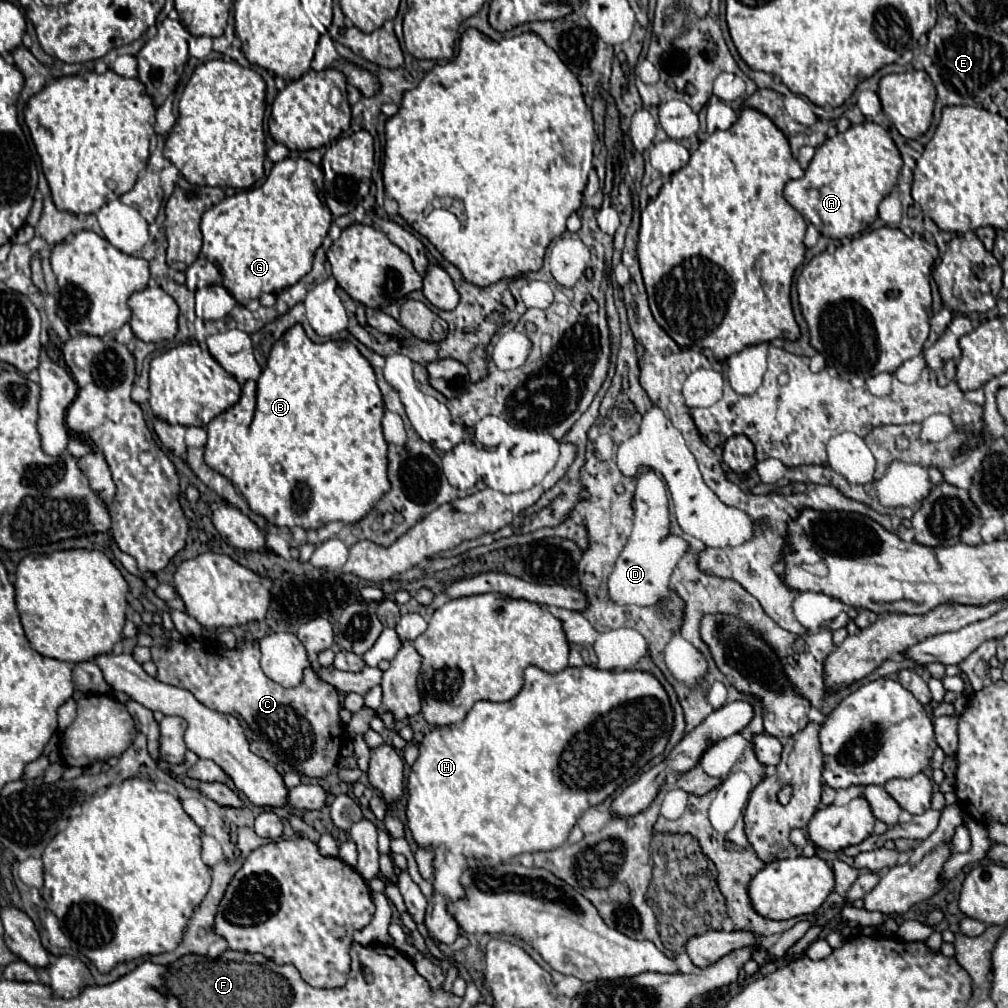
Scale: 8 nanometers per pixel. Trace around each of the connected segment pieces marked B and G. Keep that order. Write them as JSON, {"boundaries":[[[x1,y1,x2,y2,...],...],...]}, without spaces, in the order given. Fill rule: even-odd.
{"boundaries":[[[297,324,273,344,267,368,261,372,259,380,247,381,241,400,209,422,205,462,209,468,229,478,245,496,249,508,269,524,279,528,303,526,305,530,317,530,333,520,355,524,367,516,389,490,385,458,371,458,371,454,385,454,387,446,377,446,375,442,357,446,347,428,381,426,383,412,385,406,375,372,355,344,345,340,315,344,307,338,303,326]],[[305,158,277,162,259,188,223,198,201,220,203,256,223,274,223,286,245,306,267,292,281,292,299,282,313,262,315,250,331,226,331,212,319,198,316,185,323,185,320,166]]]}

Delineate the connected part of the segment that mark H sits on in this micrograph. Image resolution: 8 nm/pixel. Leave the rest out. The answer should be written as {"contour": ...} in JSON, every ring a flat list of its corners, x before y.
{"contour":[[529,666,527,670,524,670,523,688,521,688,521,692,519,692,513,700,509,700,509,702,487,702,487,700,481,700,481,702,477,702,477,704,471,708,471,712,467,714,467,718,465,718,463,722,454,724,453,726,435,728,435,730,431,730,429,734,425,734,425,738,423,738,421,744,419,744,419,752,421,752,421,754,419,754,419,758,415,760,415,764,411,766,411,772,409,772,409,778,407,778,407,826,409,826,409,830,411,830,411,834,413,834,415,842,417,842,417,846,419,846,419,848,431,848,433,854,435,854,435,858,433,858,433,896,429,898,429,906,427,906,427,914,425,914,425,926,427,926,427,930,429,930,429,936,431,936,433,940,439,940,439,942,445,942,445,944,453,944,453,942,455,942,455,938,457,938,457,934,459,934,459,926,457,926,457,920,447,912,447,906,449,906,449,902,457,902,457,900,461,900,461,898,465,896,465,890,463,890,459,878,461,878,461,874,469,868,467,862,479,862,479,866,499,866,499,864,511,862,515,856,525,854,525,852,547,852,547,850,555,850,555,848,563,846,563,844,567,842,567,838,569,838,573,826,577,824,577,818,579,818,589,806,601,804,601,802,603,802,609,794,613,794,625,780,631,780,651,758,663,754,663,750,665,750,665,746,667,746,667,740,669,740,669,734,671,734,671,728,673,728,673,710,671,710,671,706,669,706,669,698,667,698,667,694,665,694,663,686,657,682,657,678,651,676,651,674,647,674,647,672,641,672,641,670,605,672,605,670,597,670,597,668,593,668,593,666,583,666,583,668,565,668,565,670,559,672,559,674,547,674,547,672,543,672,541,668,537,668,537,666]]}

